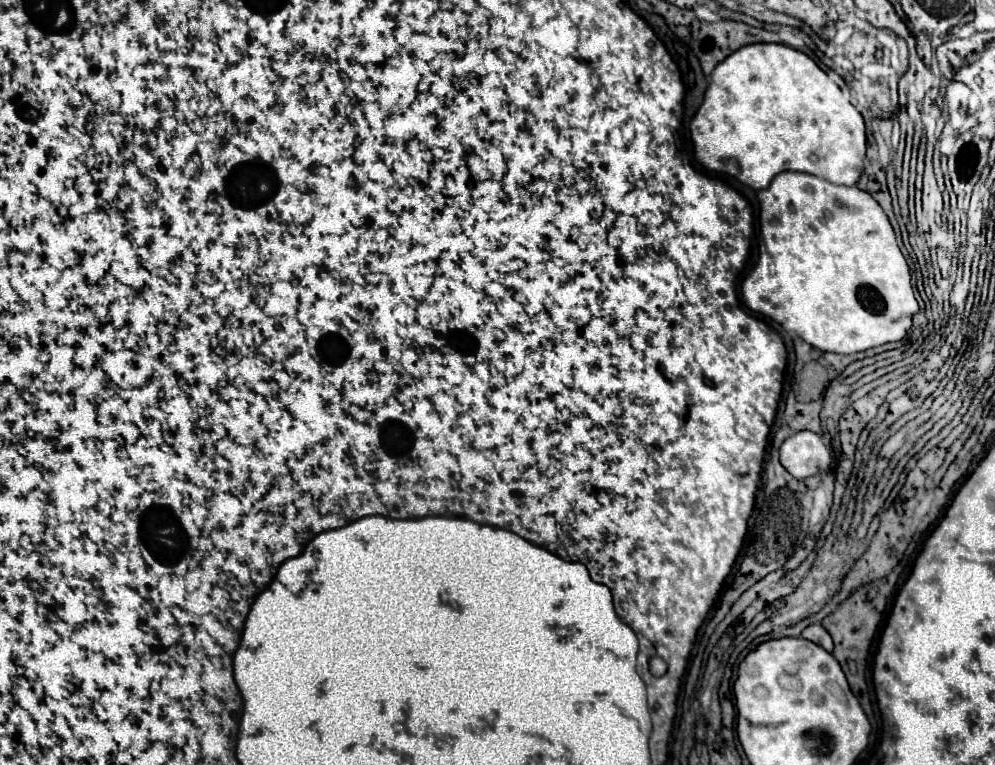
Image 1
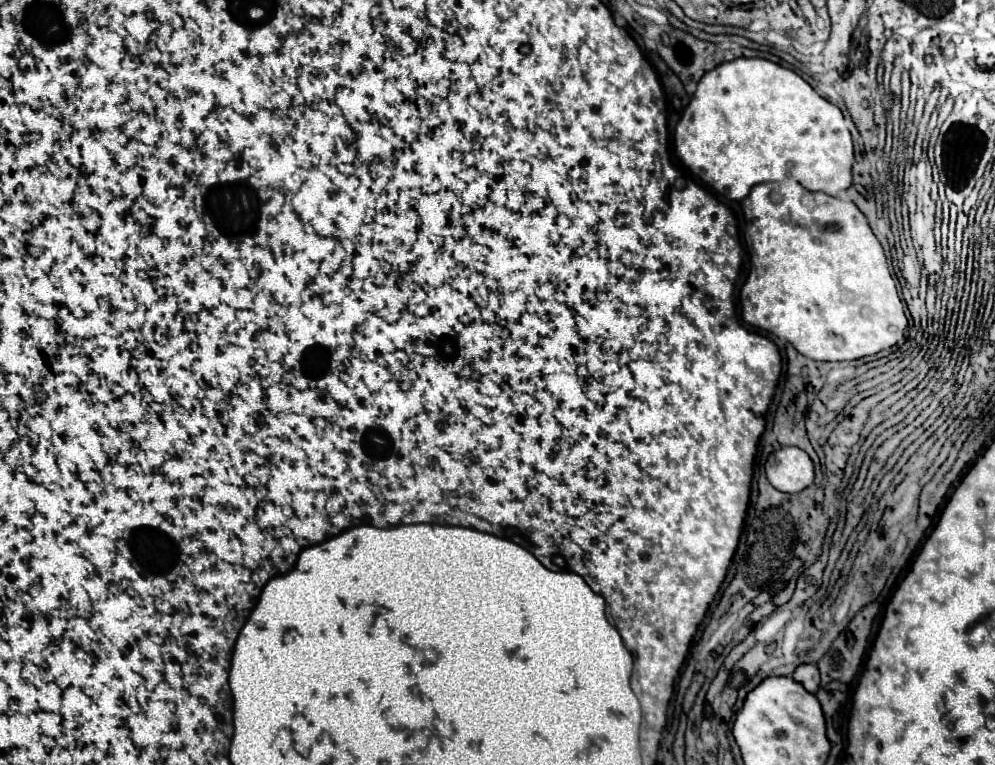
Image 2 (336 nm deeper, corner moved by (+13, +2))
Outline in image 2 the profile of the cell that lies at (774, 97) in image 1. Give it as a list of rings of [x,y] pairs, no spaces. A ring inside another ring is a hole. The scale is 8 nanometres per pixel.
[[[736,58],[722,62],[716,70],[704,74],[676,126],[674,152],[702,182],[736,202],[744,200],[754,186],[782,182],[788,176],[800,182],[806,190],[824,192],[828,196],[838,196],[852,184],[852,136],[840,108],[822,98],[792,70],[760,58]]]

